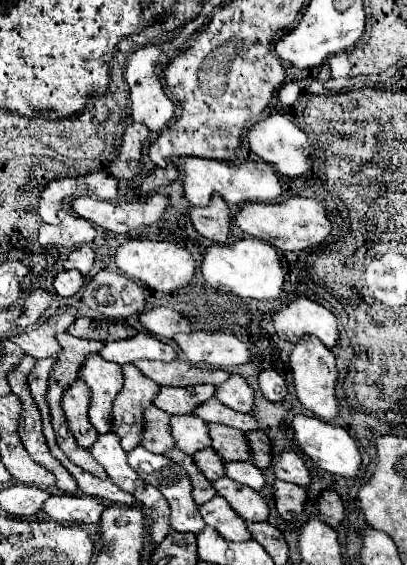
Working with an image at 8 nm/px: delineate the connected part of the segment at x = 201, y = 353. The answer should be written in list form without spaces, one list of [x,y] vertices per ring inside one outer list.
[[[195,331],[189,335],[175,335],[175,343],[193,365],[227,369],[249,363],[251,359],[247,345],[229,333]]]

